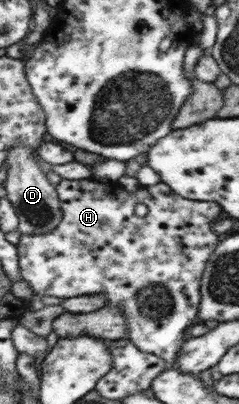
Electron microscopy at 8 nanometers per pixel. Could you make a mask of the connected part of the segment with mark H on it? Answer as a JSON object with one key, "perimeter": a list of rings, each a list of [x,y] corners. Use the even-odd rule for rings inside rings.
{"perimeter":[[[92,179],[83,180],[62,180],[57,186],[57,194],[60,199],[62,210],[62,220],[58,226],[46,234],[21,233],[20,240],[16,245],[18,252],[18,264],[20,265],[20,275],[29,284],[30,288],[39,296],[56,296],[56,298],[72,298],[74,296],[83,296],[88,294],[102,294],[106,298],[106,306],[114,306],[120,312],[126,314],[127,334],[130,339],[142,352],[149,352],[156,355],[164,361],[169,368],[175,368],[178,351],[184,342],[184,332],[191,324],[197,322],[198,309],[200,309],[201,292],[200,286],[202,275],[206,269],[206,261],[214,253],[216,245],[220,242],[218,233],[212,231],[212,222],[223,216],[222,207],[216,202],[195,201],[194,199],[182,198],[175,194],[166,184],[160,182],[153,186],[140,186],[136,192],[128,192],[118,181],[107,183],[96,182]],[[136,204],[146,204],[148,212],[145,216],[137,216],[134,213]]]}

